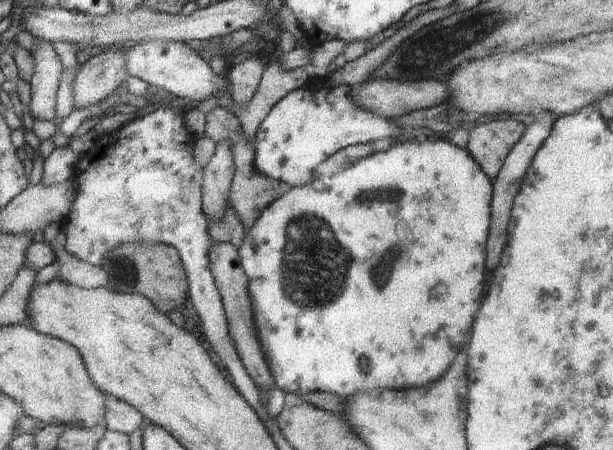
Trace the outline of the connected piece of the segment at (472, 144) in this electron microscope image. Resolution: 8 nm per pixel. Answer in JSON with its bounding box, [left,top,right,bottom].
[466,118,525,180]

